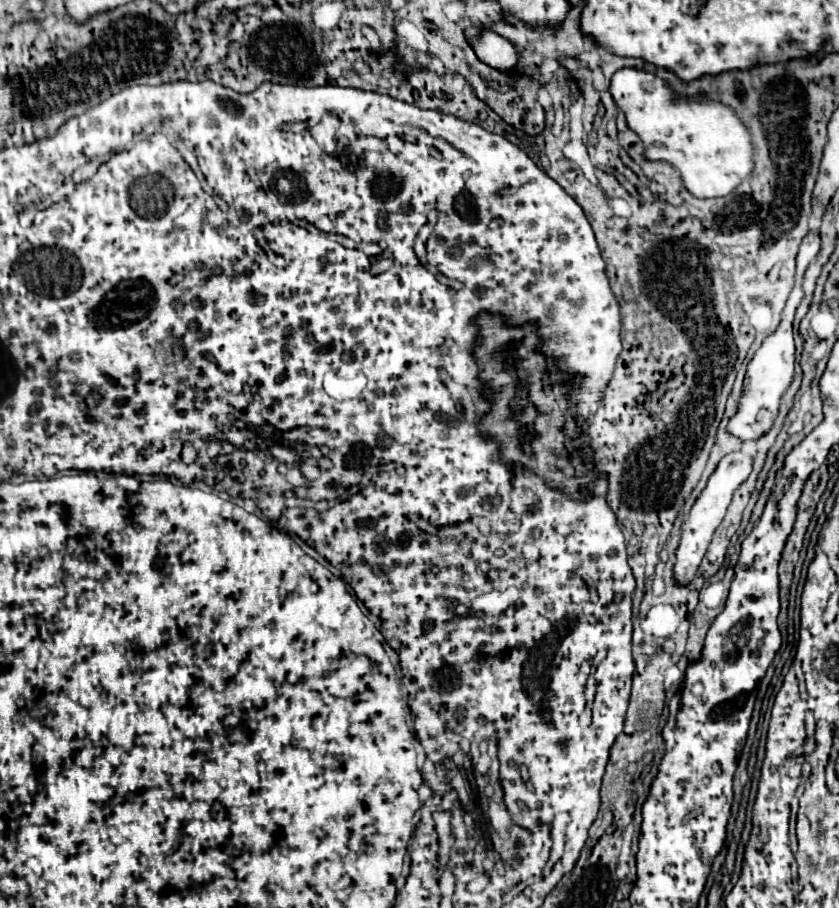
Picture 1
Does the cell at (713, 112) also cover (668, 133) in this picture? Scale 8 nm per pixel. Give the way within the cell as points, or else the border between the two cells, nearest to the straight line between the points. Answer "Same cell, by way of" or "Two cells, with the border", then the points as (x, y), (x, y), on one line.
Same cell, by way of (664, 127)

